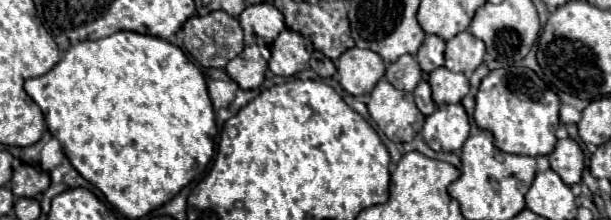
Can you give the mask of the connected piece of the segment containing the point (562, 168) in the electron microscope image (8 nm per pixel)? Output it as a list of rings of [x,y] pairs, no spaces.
[[[563,139],[557,143],[555,151],[549,155],[551,169],[567,183],[579,183],[581,173],[585,169],[585,155],[581,147],[573,139]]]

